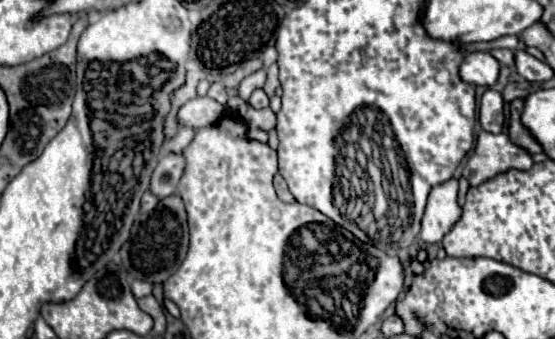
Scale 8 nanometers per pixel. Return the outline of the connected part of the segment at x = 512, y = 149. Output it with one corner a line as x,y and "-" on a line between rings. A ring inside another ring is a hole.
481,131
477,137
475,151
471,153
463,169
463,177
469,181
471,187
477,187
493,179
495,175
507,173
511,169
527,171
531,165
533,165
531,155
525,149
513,145
507,133
493,135

